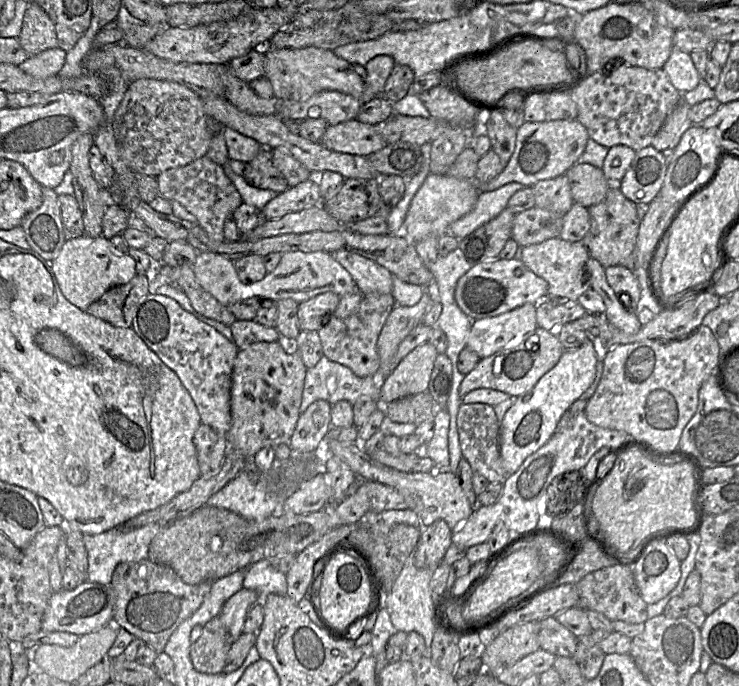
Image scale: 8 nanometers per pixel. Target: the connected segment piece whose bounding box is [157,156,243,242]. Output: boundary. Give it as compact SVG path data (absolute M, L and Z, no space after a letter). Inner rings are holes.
M207 156L178 168L169 169L158 177L160 196L169 201L177 201L197 219L215 242L226 241L224 238L225 220L243 203L242 198L231 179L225 174L223 166L216 164Z

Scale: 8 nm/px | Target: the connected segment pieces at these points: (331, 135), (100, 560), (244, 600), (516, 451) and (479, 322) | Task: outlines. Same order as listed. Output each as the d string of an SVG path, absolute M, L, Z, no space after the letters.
M356 119L328 125L320 143L341 153L369 156L387 145L373 125Z
M150 524L135 529L113 528L99 535L83 535L88 555L86 581L110 585L113 573L120 563L139 562L148 558L149 546L164 525Z
M242 588L224 603L219 616L231 642L243 633L247 612L258 602L259 596L255 591Z
M589 338L579 348L565 350L558 363L541 377L531 391L516 398L500 423L500 455L507 477L514 474L527 457L539 450L556 433L562 415L593 383L598 360L604 361L604 351L598 348L596 339Z
M525 303L498 316L473 320L467 347L480 359L489 357L503 349L510 341L517 345L524 335L537 328L537 304Z

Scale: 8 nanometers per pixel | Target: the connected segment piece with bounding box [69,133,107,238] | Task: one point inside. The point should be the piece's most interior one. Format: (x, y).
(92, 200)

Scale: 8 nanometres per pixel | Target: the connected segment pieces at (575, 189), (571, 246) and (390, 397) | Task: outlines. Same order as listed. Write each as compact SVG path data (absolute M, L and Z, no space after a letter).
M580 161L564 174L568 177L574 202L587 208L602 202L612 184L602 168Z
M560 236L550 238L538 244L531 244L521 248L520 260L525 266L543 278L548 283L546 299L562 298L553 303L578 301L578 298L590 288L587 273L589 251L582 241L568 241Z
M430 343L412 350L382 383L379 392L381 405L426 392L437 356L436 348Z

